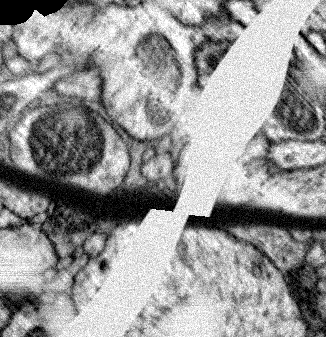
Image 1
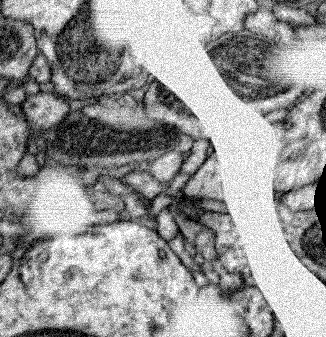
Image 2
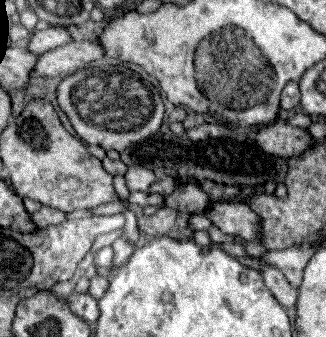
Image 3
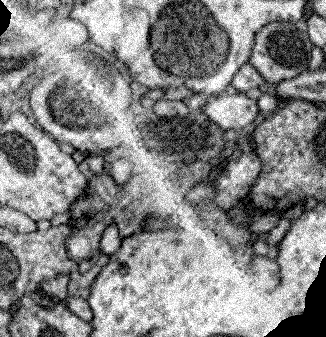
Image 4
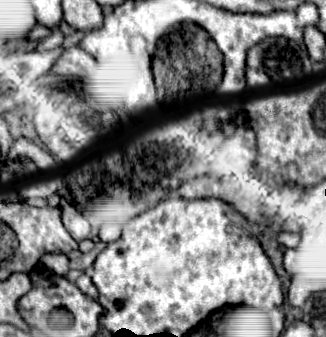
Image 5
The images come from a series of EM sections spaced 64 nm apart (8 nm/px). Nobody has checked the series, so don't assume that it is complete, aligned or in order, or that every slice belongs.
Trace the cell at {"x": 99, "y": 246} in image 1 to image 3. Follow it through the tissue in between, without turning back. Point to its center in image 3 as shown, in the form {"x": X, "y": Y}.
{"x": 131, "y": 233}

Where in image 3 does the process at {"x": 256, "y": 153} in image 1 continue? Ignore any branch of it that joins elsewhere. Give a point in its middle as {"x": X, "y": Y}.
{"x": 290, "y": 99}

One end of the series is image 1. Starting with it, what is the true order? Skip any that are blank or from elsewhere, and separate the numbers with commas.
1, 5, 4, 2, 3

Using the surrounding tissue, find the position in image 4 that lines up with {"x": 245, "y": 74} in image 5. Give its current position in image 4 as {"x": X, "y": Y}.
{"x": 244, "y": 52}

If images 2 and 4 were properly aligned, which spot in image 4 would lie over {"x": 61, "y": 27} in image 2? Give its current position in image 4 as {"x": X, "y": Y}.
{"x": 229, "y": 29}

